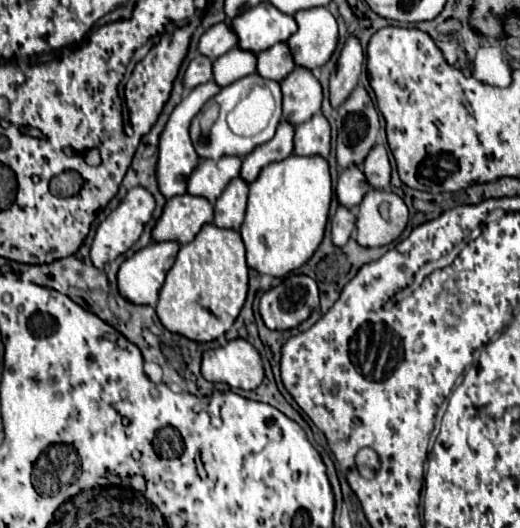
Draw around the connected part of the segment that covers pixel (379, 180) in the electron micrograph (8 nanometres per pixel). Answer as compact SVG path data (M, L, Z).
M376 145L370 155L366 157L362 171L370 183L370 187L378 189L378 191L386 191L390 185L390 161L388 161L388 153L382 145Z

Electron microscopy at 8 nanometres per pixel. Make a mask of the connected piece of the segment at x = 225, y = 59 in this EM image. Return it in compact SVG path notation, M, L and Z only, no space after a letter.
M230 49L212 63L214 83L220 87L226 87L236 79L252 75L254 71L256 71L256 57L252 57L252 53L240 53L240 49Z

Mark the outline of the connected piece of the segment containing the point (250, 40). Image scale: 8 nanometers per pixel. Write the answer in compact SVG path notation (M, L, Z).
M262 1L230 19L230 29L236 33L240 49L258 55L276 43L284 43L296 31L296 21L292 15L278 11L270 1Z

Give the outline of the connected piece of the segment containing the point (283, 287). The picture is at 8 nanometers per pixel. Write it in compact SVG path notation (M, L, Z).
M288 275L260 299L260 315L268 329L292 329L318 307L318 285L306 275Z

